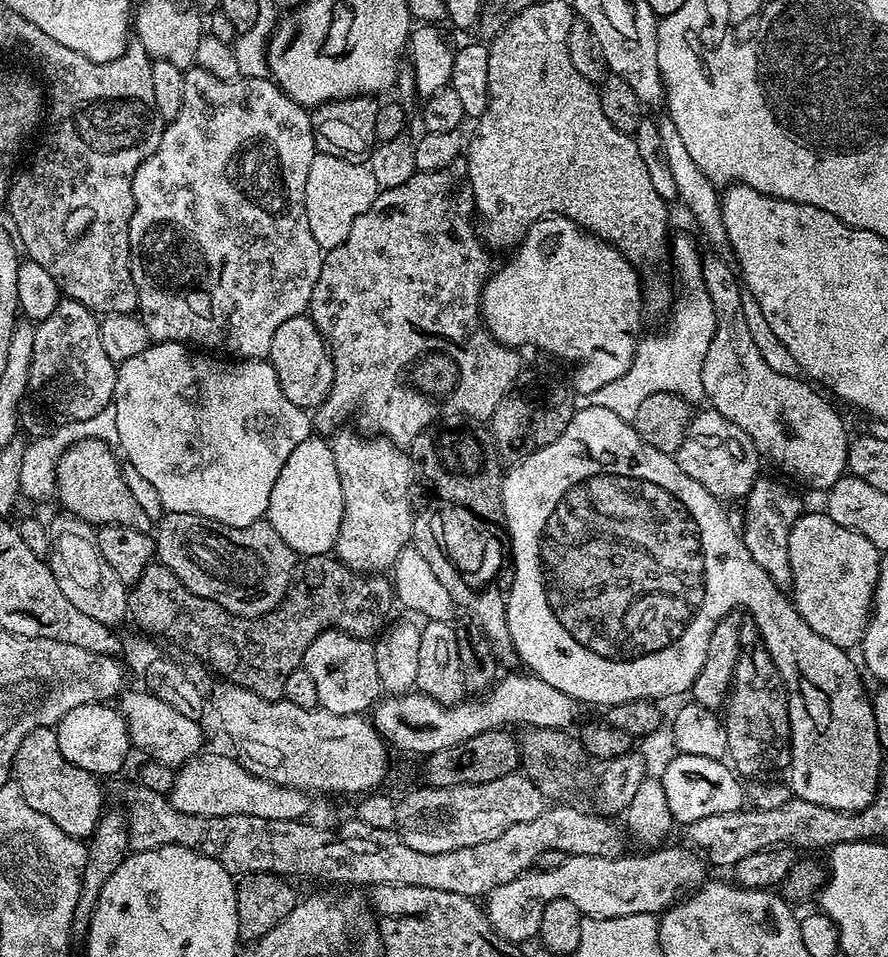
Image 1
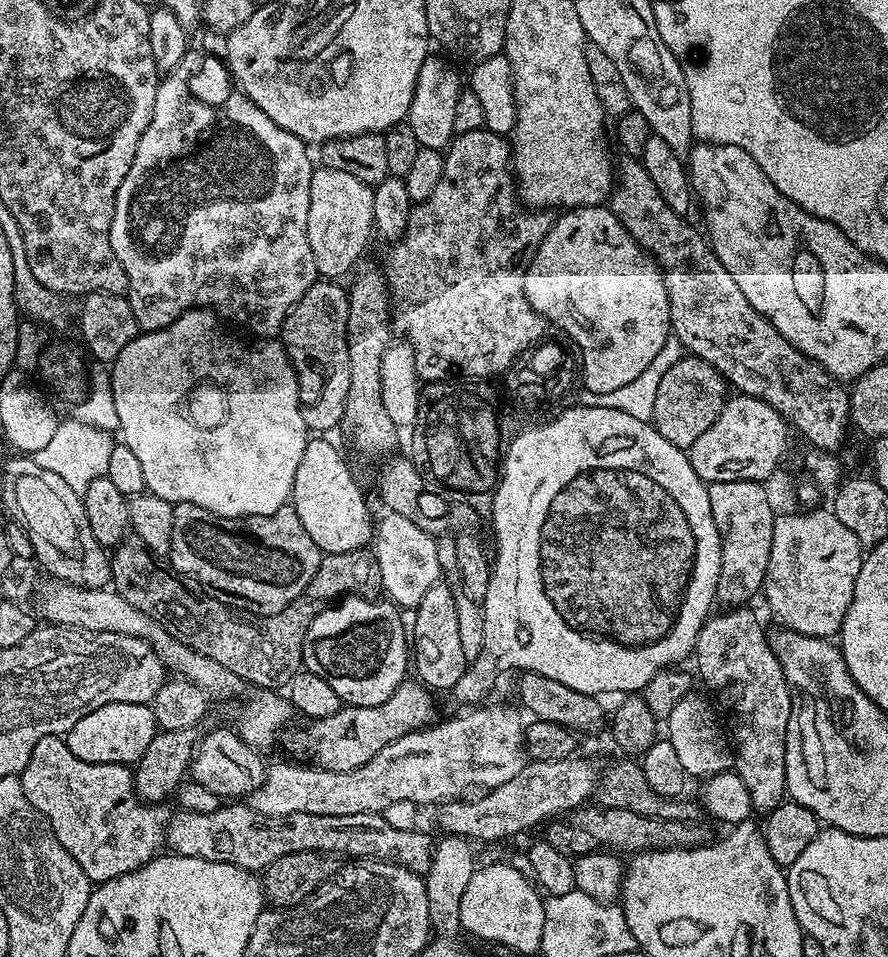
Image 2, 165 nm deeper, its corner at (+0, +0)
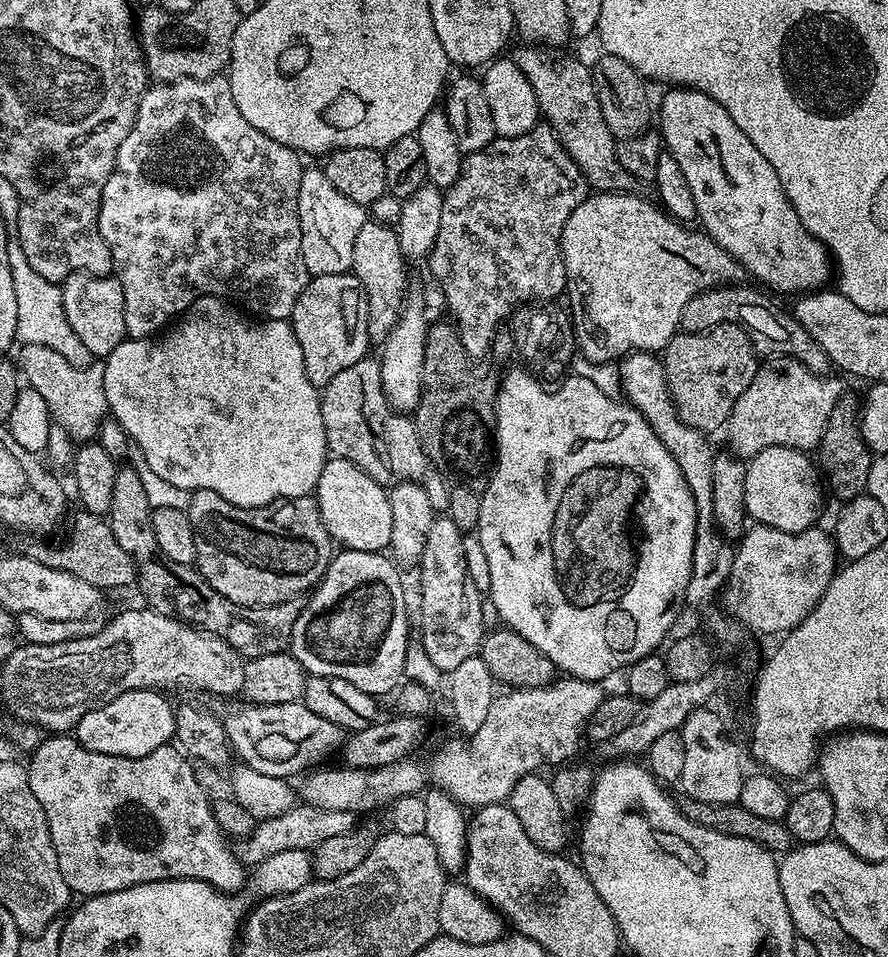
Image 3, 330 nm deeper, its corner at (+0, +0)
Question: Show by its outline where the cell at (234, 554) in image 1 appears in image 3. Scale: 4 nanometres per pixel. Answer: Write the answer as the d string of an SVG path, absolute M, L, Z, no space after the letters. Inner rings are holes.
M198 488L191 493L186 511L194 530L196 571L203 580L210 582L210 586L214 586L214 590L218 590L218 594L222 594L222 598L230 598L230 602L235 604L261 608L299 597L320 583L334 555L333 538L322 522L318 502L312 494L276 500L261 508L243 508L226 502L226 498L214 494L214 490Z

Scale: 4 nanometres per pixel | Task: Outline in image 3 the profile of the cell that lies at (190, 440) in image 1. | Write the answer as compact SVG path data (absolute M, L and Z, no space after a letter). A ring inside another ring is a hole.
M199 296L195 302L165 331L155 338L134 340L126 338L103 361L105 368L105 392L111 419L119 422L128 431L128 439L140 447L139 455L159 477L173 486L195 490L214 490L222 494L226 502L243 508L261 508L276 500L289 500L295 496L315 493L316 483L330 458L326 442L326 426L322 426L320 409L321 389L315 388L306 378L306 362L302 362L302 346L294 338L294 330L288 320L253 318L239 307L219 296Z

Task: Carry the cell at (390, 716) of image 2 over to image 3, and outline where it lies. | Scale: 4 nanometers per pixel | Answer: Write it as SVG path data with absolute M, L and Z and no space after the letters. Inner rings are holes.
M236 702L225 703L228 705L219 713L220 721L224 724L235 759L258 774L292 778L295 772L307 773L331 752L339 753L346 739L345 729L334 726L334 722L326 722L326 718L318 718L318 714L303 702L232 703Z

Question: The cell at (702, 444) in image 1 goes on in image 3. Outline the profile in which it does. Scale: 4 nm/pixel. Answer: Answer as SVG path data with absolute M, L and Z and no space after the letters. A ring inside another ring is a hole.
M790 356L765 359L757 367L754 382L750 382L742 398L734 402L734 410L726 425L728 440L732 443L731 451L741 458L751 458L759 451L772 446L799 448L807 454L816 450L820 445L820 439L823 438L827 423L830 422L830 416L834 413L835 404L846 392L846 387L839 380L841 377L832 375L811 372L802 362L793 360Z

